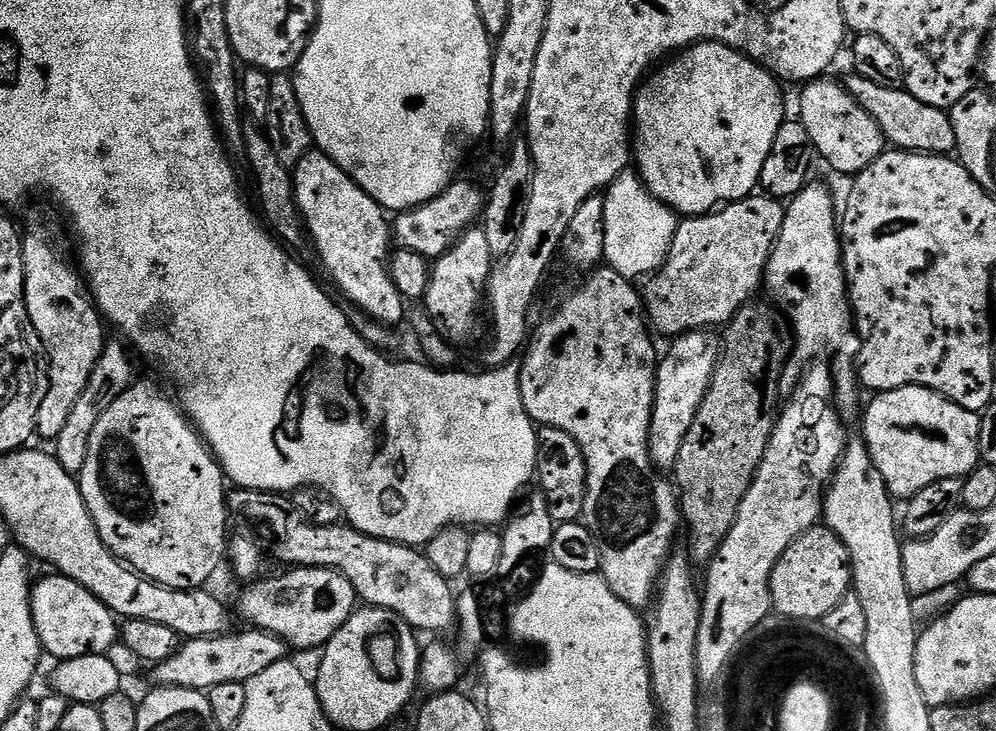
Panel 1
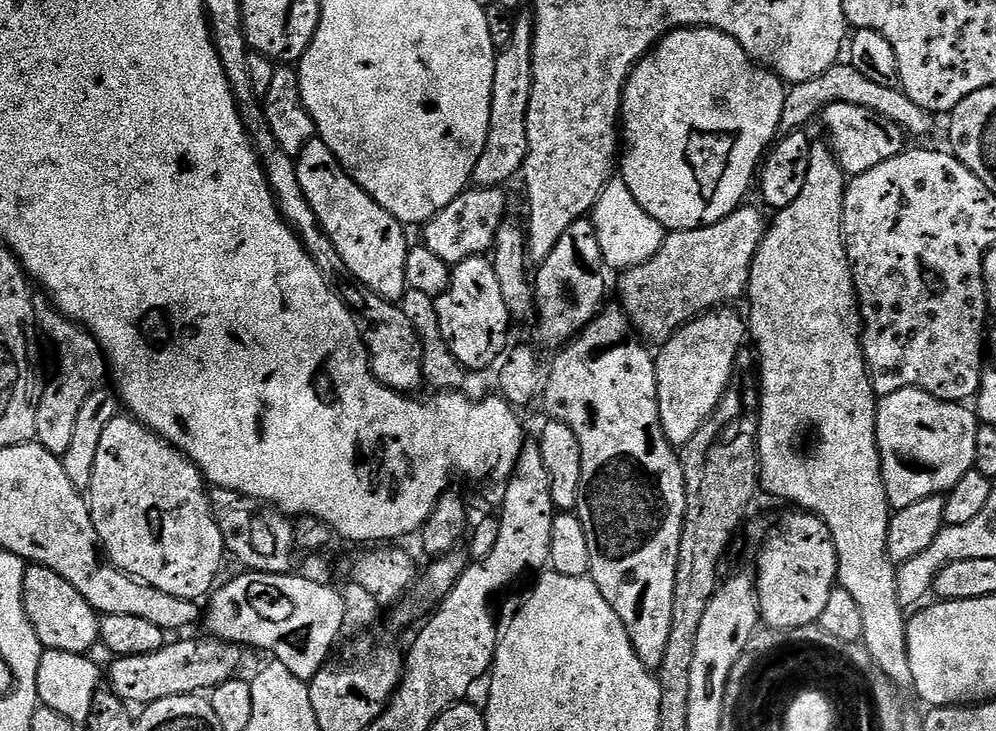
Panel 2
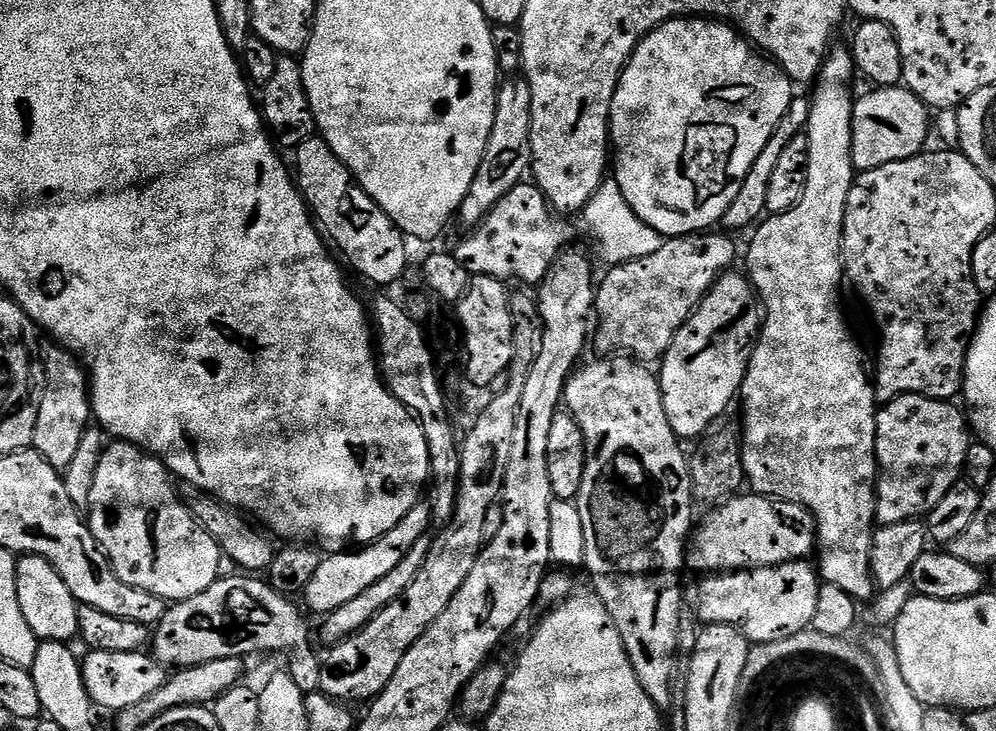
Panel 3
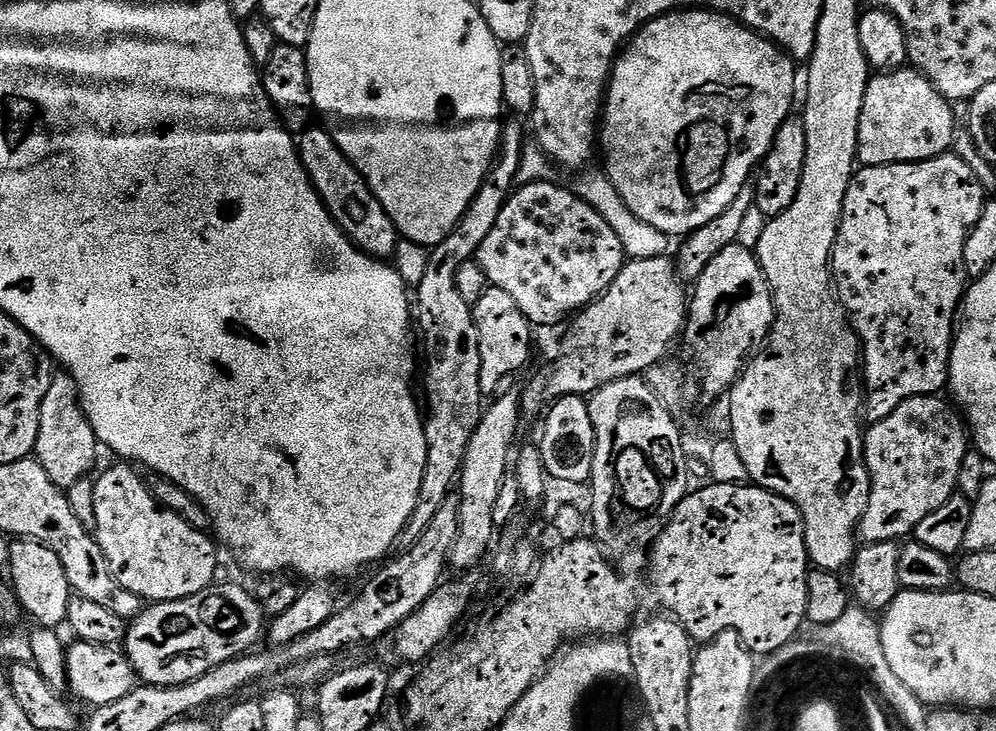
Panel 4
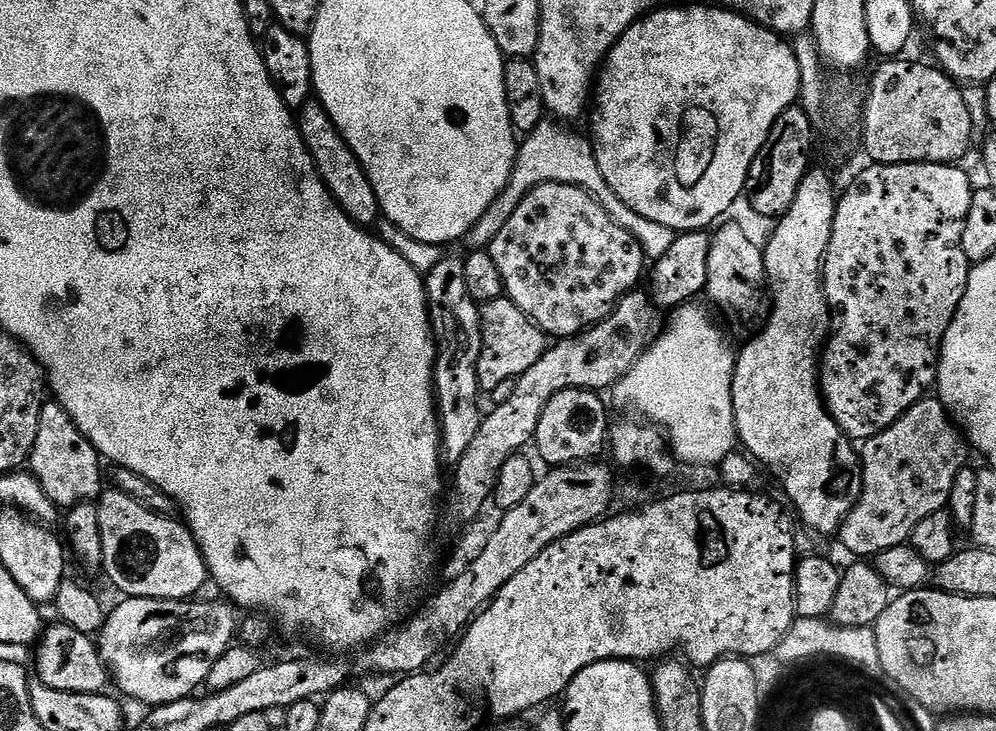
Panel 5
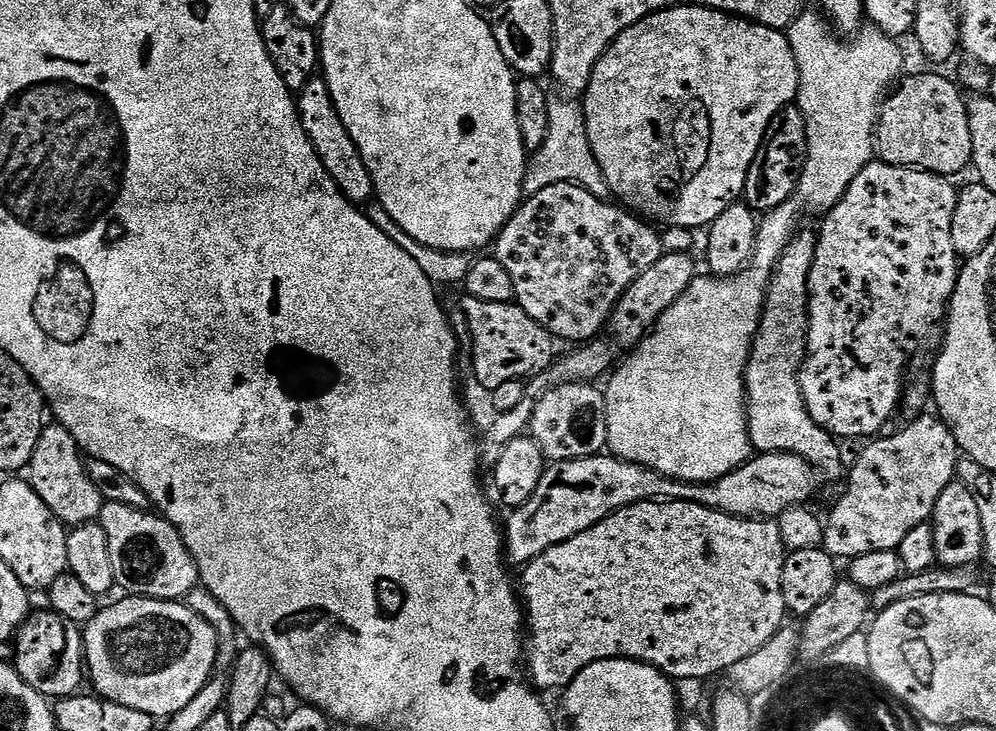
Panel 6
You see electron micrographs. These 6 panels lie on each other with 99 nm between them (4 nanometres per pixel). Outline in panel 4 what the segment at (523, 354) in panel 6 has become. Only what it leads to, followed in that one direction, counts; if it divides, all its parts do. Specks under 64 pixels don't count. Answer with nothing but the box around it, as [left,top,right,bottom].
[472,286,534,398]

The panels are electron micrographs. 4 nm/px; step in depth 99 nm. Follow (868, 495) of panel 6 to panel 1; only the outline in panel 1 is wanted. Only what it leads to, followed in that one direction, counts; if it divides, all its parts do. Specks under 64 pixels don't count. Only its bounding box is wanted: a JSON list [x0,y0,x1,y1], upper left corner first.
[862,386,980,501]

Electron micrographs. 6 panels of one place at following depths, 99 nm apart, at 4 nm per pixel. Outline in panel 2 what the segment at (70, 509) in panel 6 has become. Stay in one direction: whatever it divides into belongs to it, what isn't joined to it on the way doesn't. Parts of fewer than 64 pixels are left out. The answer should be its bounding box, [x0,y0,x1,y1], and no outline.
[36,307,109,457]

